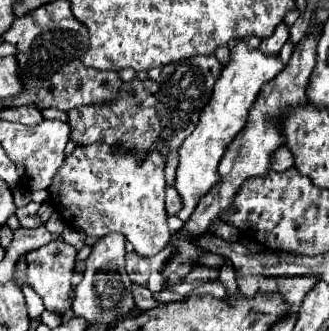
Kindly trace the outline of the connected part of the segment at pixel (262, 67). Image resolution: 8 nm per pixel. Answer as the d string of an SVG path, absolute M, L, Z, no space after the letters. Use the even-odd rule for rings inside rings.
M239 41L231 49L231 61L223 67L221 77L215 83L213 95L205 109L201 111L199 125L195 131L185 139L185 143L179 149L179 165L177 165L177 181L175 189L181 195L183 209L177 213L181 221L187 221L191 213L195 211L197 203L215 187L219 181L217 165L227 151L229 143L235 139L235 135L241 133L241 127L245 127L245 119L249 113L249 107L253 105L253 99L257 99L257 91L261 91L263 83L273 79L283 69L283 63L279 57L263 55L259 49L249 49L243 41Z

